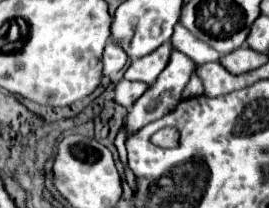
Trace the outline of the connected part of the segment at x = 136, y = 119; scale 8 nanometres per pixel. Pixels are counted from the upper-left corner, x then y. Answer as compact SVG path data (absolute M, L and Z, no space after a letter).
M172 49L166 69L128 111L128 117L124 121L128 135L170 113L180 103L182 89L190 81L192 71L194 61L190 61L190 57L186 57L184 53L178 53L178 49Z

